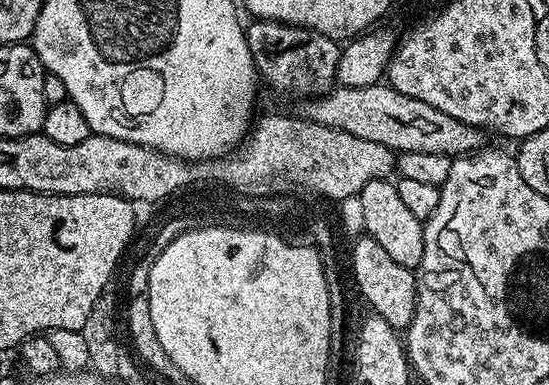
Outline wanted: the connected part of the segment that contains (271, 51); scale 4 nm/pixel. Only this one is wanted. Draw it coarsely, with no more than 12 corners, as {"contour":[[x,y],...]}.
{"contour":[[257,18],[244,31],[256,73],[307,100],[337,85],[341,43]]}

